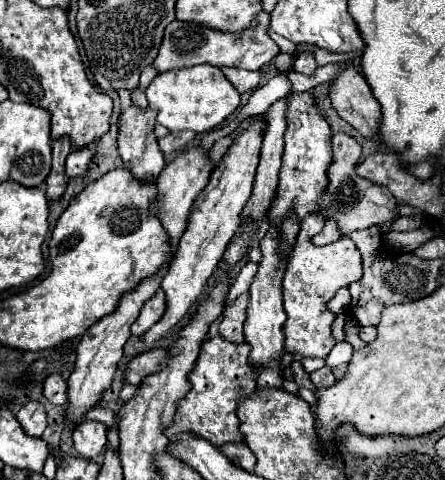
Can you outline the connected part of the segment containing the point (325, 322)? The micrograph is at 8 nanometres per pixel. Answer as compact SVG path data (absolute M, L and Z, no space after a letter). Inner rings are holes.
M309 214L301 221L301 229L297 233L295 255L289 257L289 265L282 281L283 306L287 319L283 325L285 333L285 349L291 353L301 353L303 357L327 357L335 339L331 335L331 325L335 321L335 313L327 309L327 303L333 299L339 287L345 287L363 275L361 253L355 249L351 239L339 239L325 247L313 245L311 237L323 229L325 215Z

